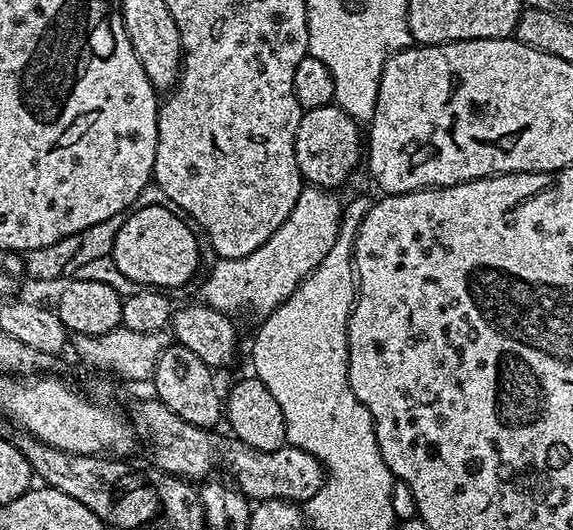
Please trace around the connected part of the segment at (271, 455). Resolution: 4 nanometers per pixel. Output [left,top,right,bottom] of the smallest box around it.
[229,440,325,504]

